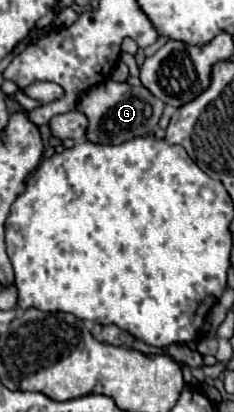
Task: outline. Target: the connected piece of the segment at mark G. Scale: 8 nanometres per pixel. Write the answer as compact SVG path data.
M104 81L82 93L76 109L88 117L86 141L94 145L120 145L136 137L152 135L152 131L158 127L158 121L162 117L164 101L152 97L152 93L144 89L144 85L130 87L128 83Z

